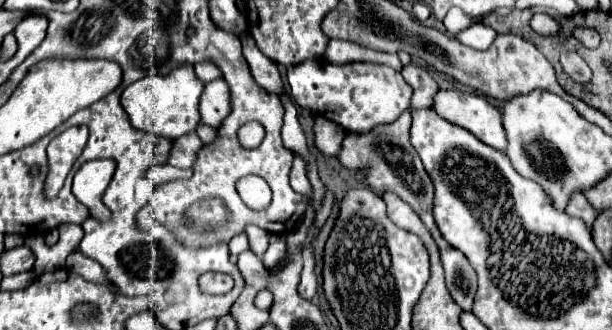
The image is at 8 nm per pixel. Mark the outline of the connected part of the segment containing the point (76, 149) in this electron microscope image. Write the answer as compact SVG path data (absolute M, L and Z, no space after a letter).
M69 127L61 131L47 147L49 157L49 175L45 181L47 197L55 197L71 170L74 162L81 155L89 137L87 127Z

